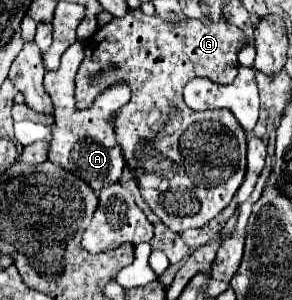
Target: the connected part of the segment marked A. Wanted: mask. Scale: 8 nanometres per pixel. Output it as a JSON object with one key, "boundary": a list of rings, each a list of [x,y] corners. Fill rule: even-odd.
{"boundary":[[[78,39],[62,55],[60,67],[56,71],[47,71],[44,76],[44,89],[48,91],[56,109],[48,159],[64,169],[68,167],[98,193],[104,185],[116,183],[124,169],[122,149],[114,135],[114,115],[130,101],[130,89],[126,85],[114,85],[108,89],[108,95],[97,97],[90,109],[78,110],[75,106],[74,81],[84,59],[84,49],[84,40]]]}

